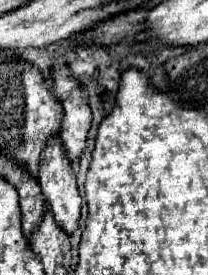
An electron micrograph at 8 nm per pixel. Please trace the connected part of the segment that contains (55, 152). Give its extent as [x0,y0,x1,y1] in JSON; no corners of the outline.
[38,138,82,234]

